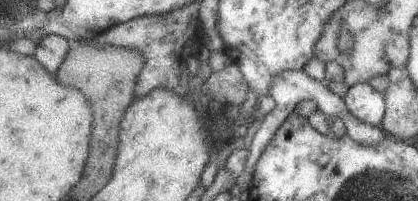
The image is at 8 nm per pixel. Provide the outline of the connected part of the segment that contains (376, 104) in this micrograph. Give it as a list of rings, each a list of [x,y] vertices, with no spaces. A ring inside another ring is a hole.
[[[356,83],[344,96],[346,111],[358,120],[372,126],[380,126],[386,112],[383,93],[373,88],[370,83]]]

